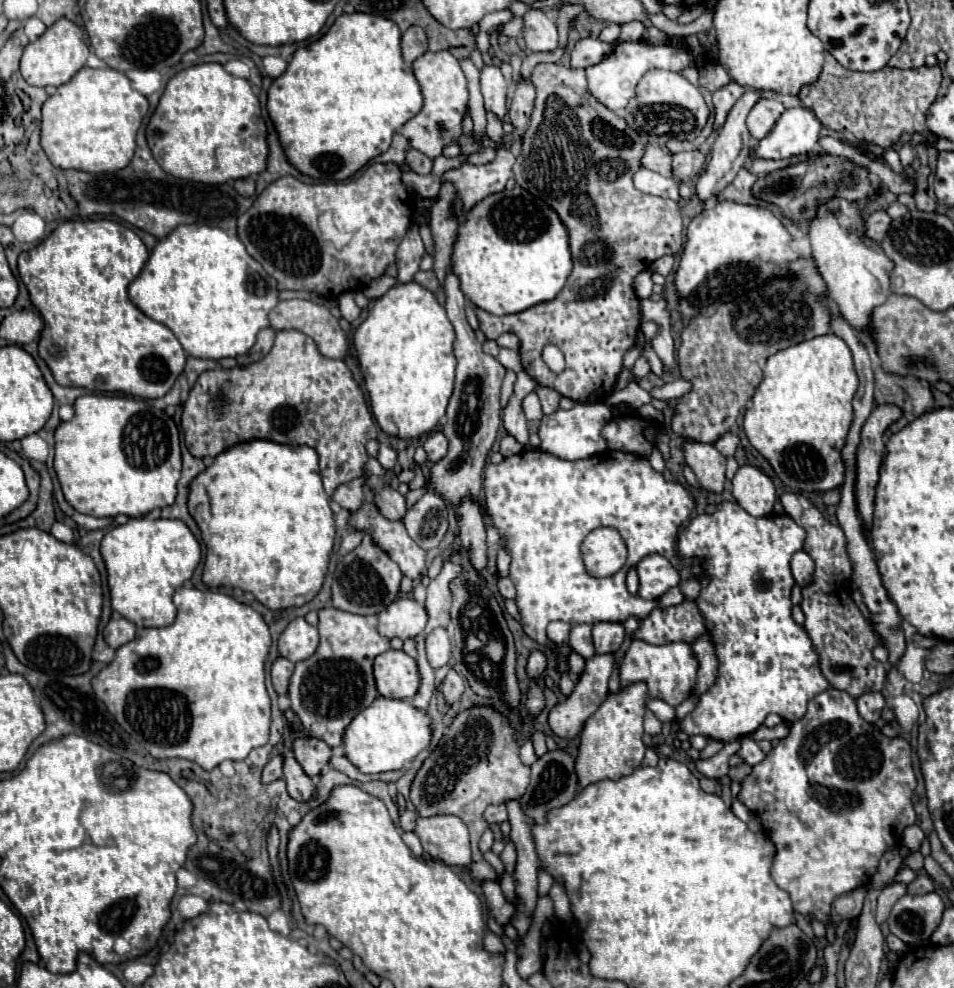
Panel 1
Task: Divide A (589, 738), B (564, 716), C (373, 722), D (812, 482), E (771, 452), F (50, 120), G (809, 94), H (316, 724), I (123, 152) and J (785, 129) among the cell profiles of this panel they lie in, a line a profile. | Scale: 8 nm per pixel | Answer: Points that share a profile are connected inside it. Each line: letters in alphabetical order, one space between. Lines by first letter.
A
B
C
D E
F I
G
H
J

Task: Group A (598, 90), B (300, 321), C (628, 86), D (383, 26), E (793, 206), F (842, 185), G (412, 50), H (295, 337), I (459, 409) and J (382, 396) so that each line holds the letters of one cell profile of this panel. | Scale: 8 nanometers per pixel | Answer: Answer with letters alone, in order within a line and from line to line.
A C
B
D
E F
G
H
I
J

